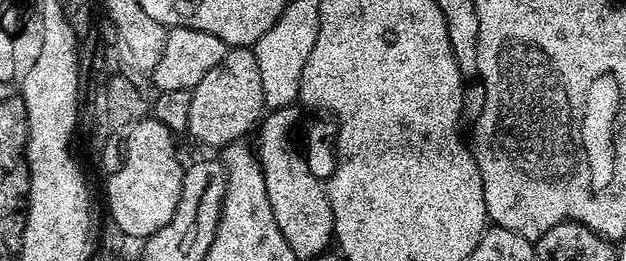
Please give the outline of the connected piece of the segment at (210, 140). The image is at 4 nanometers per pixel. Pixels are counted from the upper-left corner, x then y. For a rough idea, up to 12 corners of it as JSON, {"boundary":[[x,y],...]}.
{"boundary":[[250,47],[196,83],[186,133],[221,150],[261,122]]}

